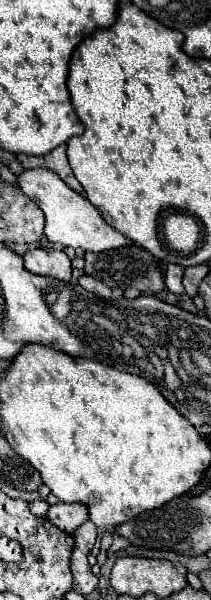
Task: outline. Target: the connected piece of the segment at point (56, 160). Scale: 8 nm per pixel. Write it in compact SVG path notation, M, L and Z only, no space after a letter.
M66 143L58 145L54 151L50 151L44 157L30 157L30 155L22 155L20 153L20 155L16 155L16 159L24 165L24 169L30 169L30 167L46 167L46 169L52 169L70 189L74 189L76 193L84 193L82 191L82 185L72 175L72 169L70 169L70 163L68 163L68 157L66 157Z

